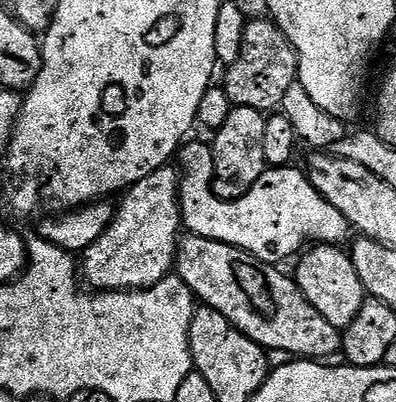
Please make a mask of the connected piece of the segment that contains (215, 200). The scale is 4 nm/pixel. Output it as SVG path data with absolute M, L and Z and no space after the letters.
M187 141L181 145L178 152L178 168L180 180L180 211L181 225L189 234L209 238L210 241L222 242L250 253L264 264L281 265L282 261L293 259L306 245L306 240L314 238L317 243L347 245L354 236L354 230L348 219L340 210L336 210L330 203L326 203L308 180L307 173L296 166L266 168L254 186L245 191L238 199L222 200L213 192L212 181L215 180L212 147L209 143Z

